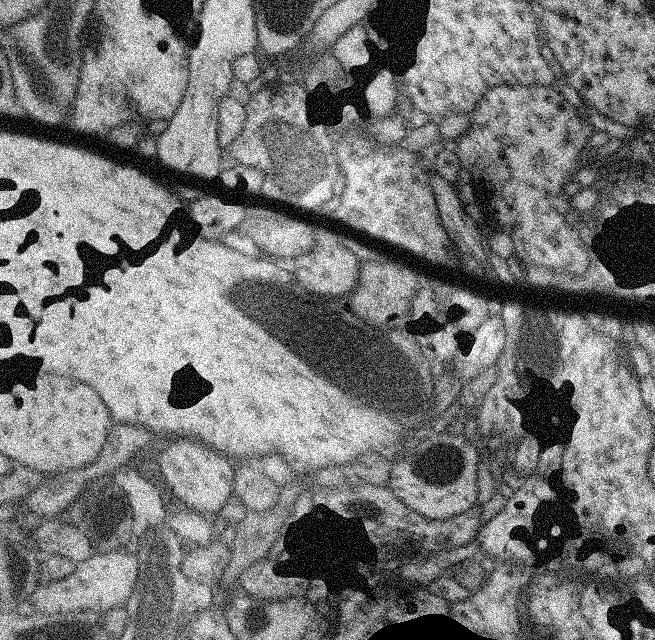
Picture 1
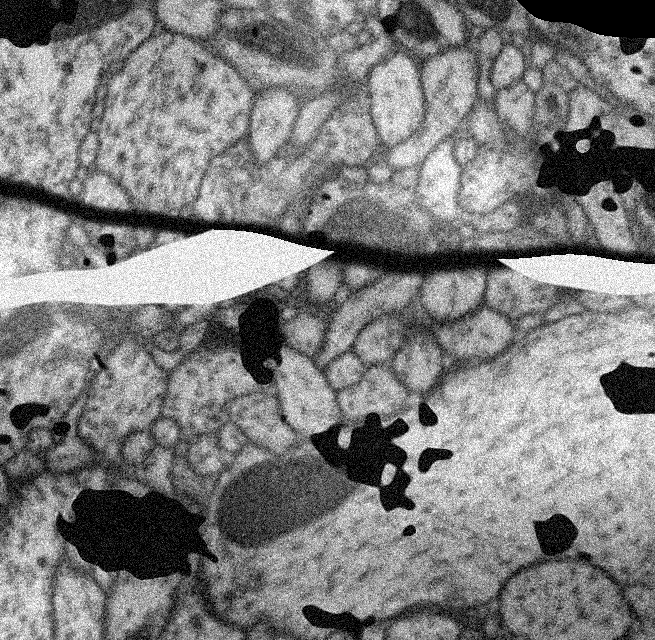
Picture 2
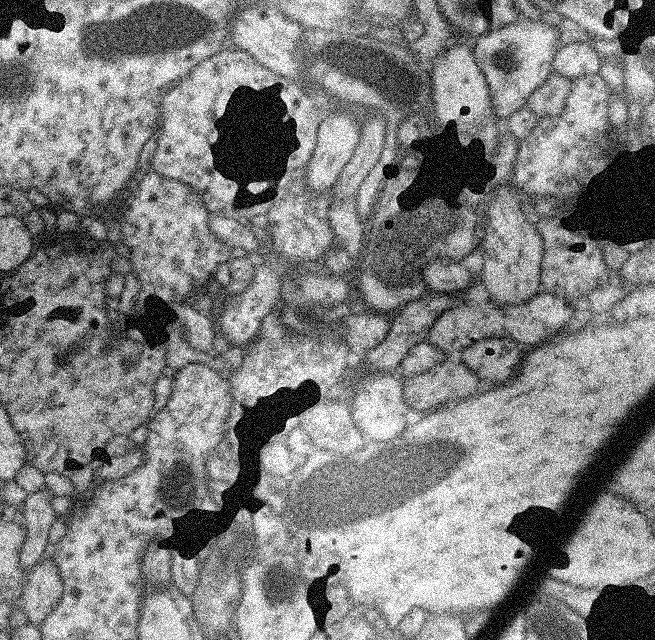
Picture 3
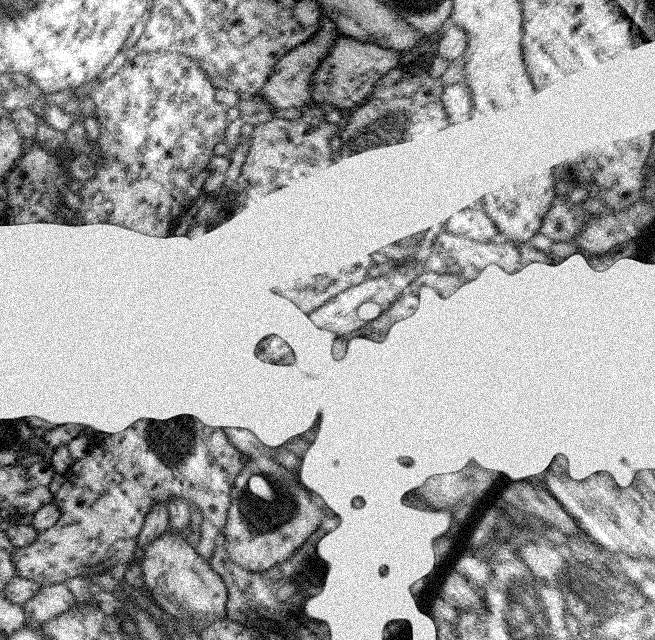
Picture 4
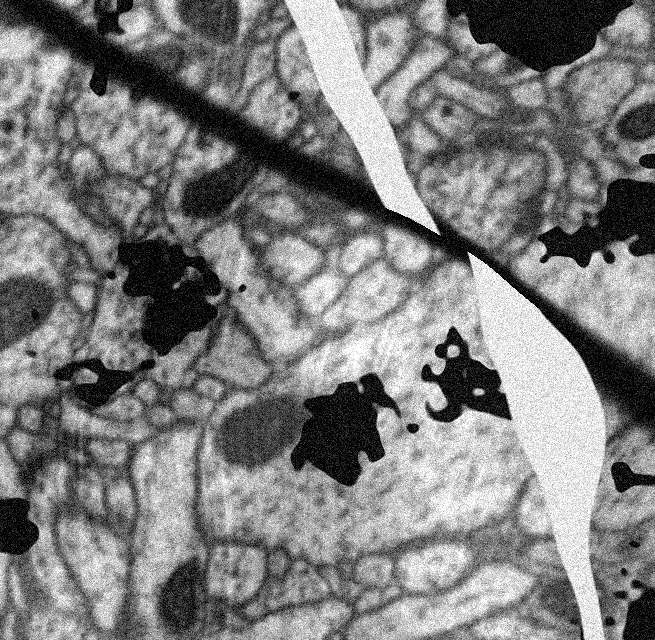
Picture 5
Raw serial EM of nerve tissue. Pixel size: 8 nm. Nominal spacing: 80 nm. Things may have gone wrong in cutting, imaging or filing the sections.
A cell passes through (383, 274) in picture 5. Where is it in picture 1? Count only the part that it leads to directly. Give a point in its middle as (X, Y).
(289, 239)

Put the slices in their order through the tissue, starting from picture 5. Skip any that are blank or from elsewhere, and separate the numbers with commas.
5, 2, 3, 1, 4

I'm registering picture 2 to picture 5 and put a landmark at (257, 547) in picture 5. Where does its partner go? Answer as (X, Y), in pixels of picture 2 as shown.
(228, 633)

